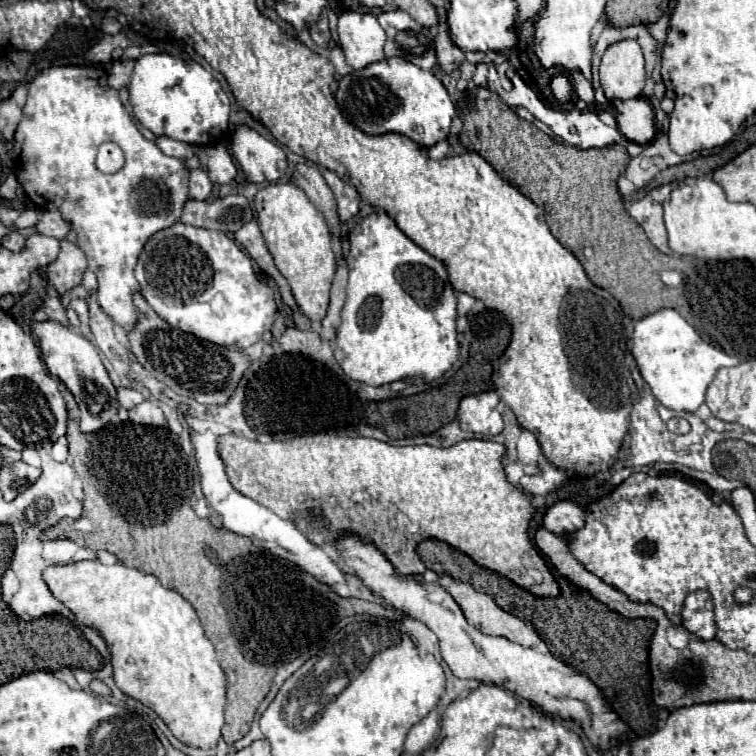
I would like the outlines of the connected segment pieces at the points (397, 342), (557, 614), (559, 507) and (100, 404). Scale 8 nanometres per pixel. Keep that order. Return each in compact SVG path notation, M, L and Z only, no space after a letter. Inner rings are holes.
M375 210L355 226L355 230L349 234L349 246L347 300L341 310L337 336L333 340L335 358L341 364L343 372L349 378L369 386L383 386L411 376L419 376L427 382L439 378L453 366L459 356L455 330L457 298L453 286L449 284L445 266L437 258L429 256L415 242L411 242L381 210ZM409 290L417 292L419 298L415 298Z
M439 540L419 542L417 554L427 568L435 570L435 564L439 564L445 574L453 576L455 580L473 584L473 588L477 588L479 592L493 596L493 600L497 600L497 606L501 606L505 612L513 612L513 616L521 616L521 620L537 628L537 634L543 638L551 654L573 666L577 672L585 674L589 680L593 680L593 684L603 692L609 706L629 726L629 730L633 730L637 736L645 736L653 732L655 716L651 714L649 700L639 680L643 674L647 674L649 640L657 626L655 620L645 620L645 618L629 620L605 608L605 604L597 602L595 598L591 598L591 594L583 590L579 592L579 596L569 596L569 598L563 594L557 598L537 598L531 592L515 586L505 576L477 566L467 554ZM575 650L587 652L589 660L587 662L575 660L571 656Z
M573 500L555 502L553 506L549 506L545 510L545 516L543 516L543 526L557 536L573 532L573 530L581 528L583 524L585 524L585 512Z
M31 322L31 328L35 336L41 340L41 352L43 352L43 360L47 364L49 374L63 380L79 404L81 432L93 434L109 424L117 424L119 422L117 388L109 380L109 374L95 346L87 338L75 334L71 328L65 328L57 322Z

